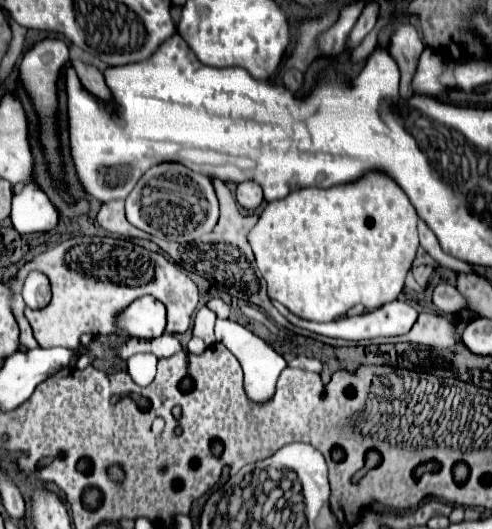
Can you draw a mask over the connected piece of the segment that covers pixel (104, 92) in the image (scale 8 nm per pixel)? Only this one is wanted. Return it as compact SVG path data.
M71 61L71 67L77 71L83 87L89 93L93 93L95 97L99 97L103 101L111 101L111 91L107 89L105 79L103 79L103 73L99 69L95 69L93 65L87 65L83 61Z

